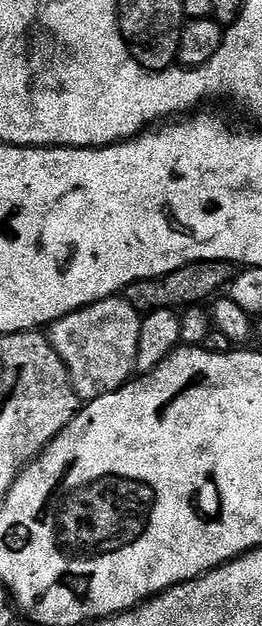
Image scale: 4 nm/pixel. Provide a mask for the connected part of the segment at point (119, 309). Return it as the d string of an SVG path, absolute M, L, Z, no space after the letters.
M113 295L95 301L92 305L84 305L81 309L75 309L73 313L67 313L65 317L52 322L50 326L52 346L54 351L58 351L62 363L66 363L72 386L80 396L81 402L93 401L94 398L106 395L112 389L121 389L123 385L128 384L136 365L141 320L141 310L132 306L123 296Z

